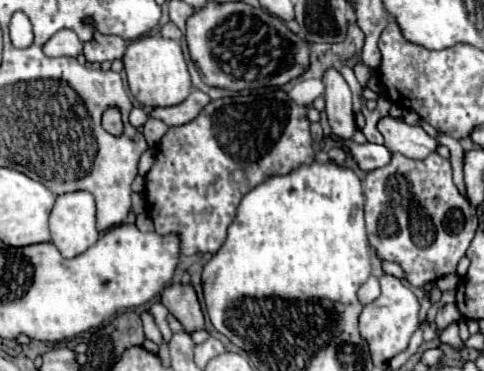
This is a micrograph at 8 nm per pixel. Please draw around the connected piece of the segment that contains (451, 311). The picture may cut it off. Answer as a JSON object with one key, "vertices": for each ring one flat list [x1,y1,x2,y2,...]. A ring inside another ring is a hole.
{"vertices":[[445,304,445,306,441,306,441,308,437,310,435,324,437,324,439,332,441,332,447,324,451,324,451,322,455,322,455,320,459,320,459,318,461,318,461,314,459,314,457,306,455,306,455,304]]}

